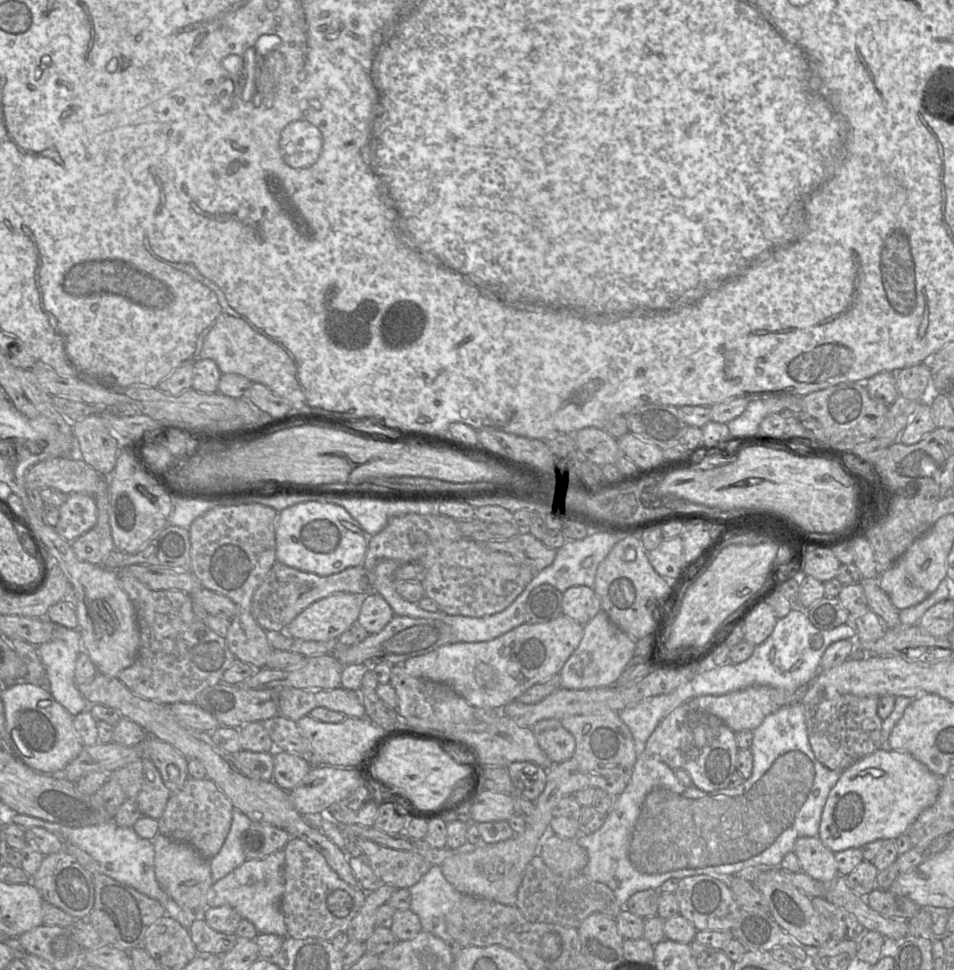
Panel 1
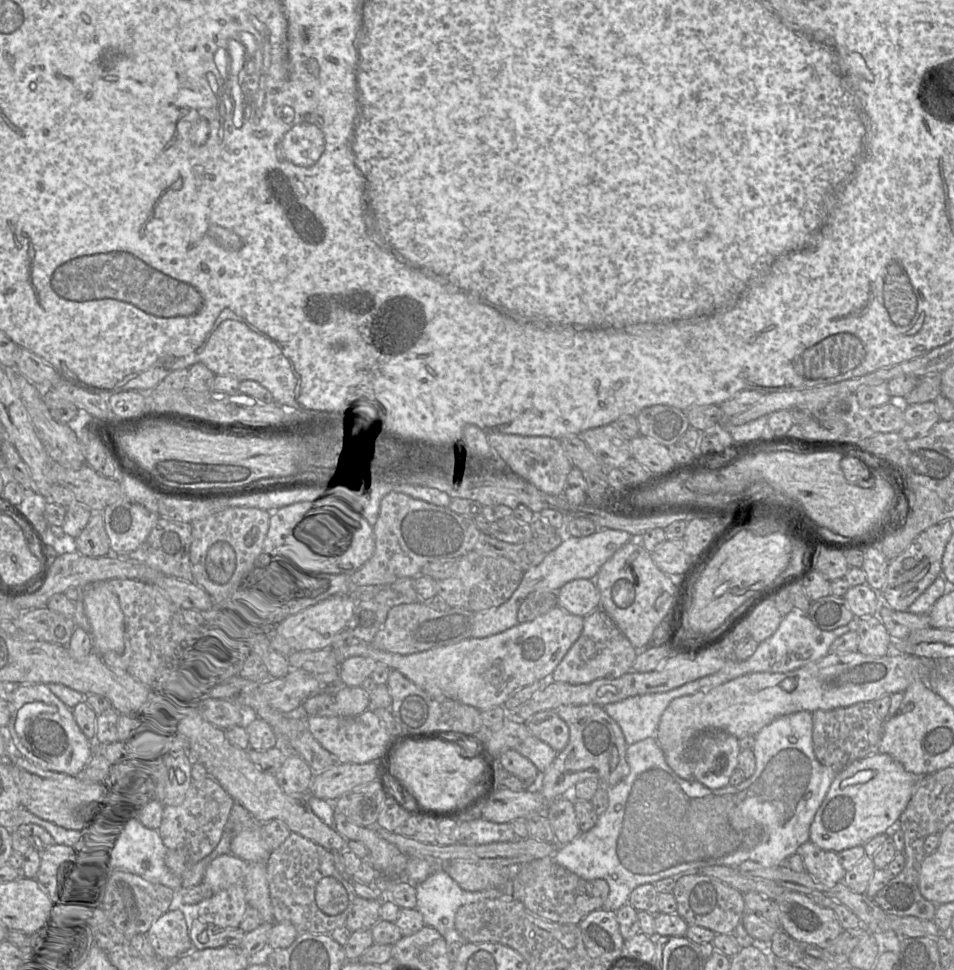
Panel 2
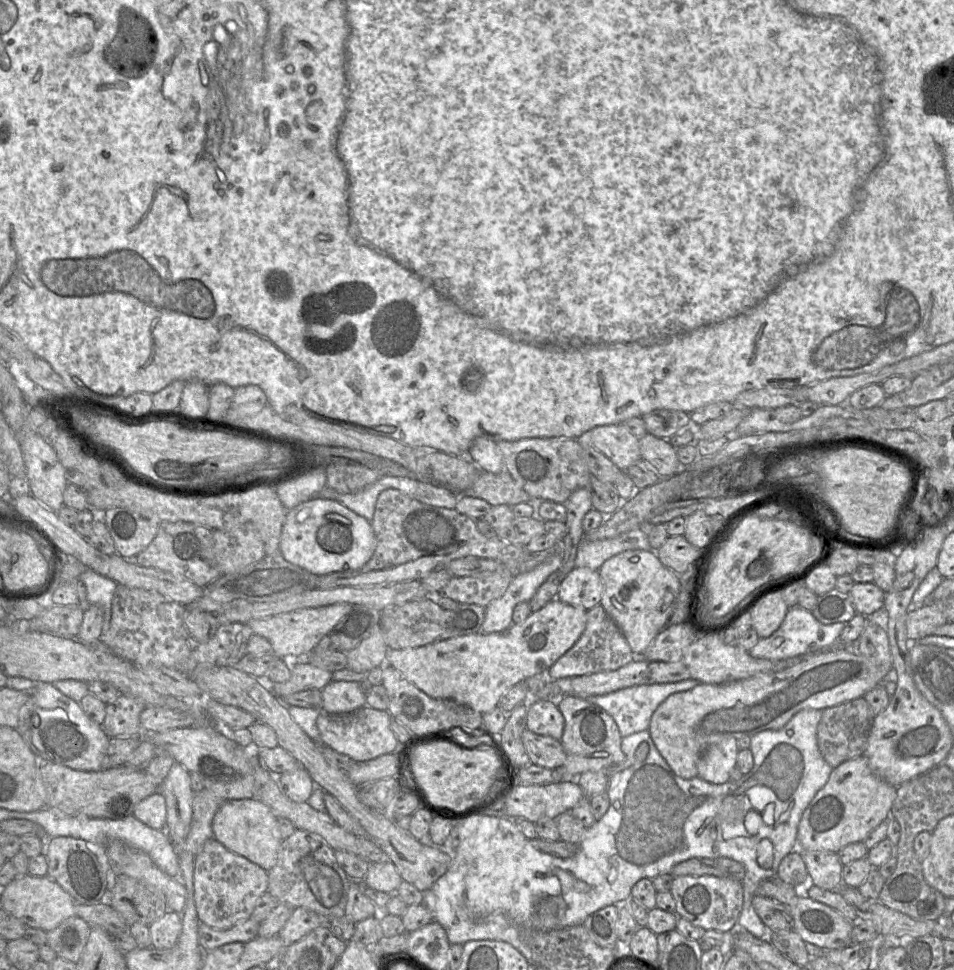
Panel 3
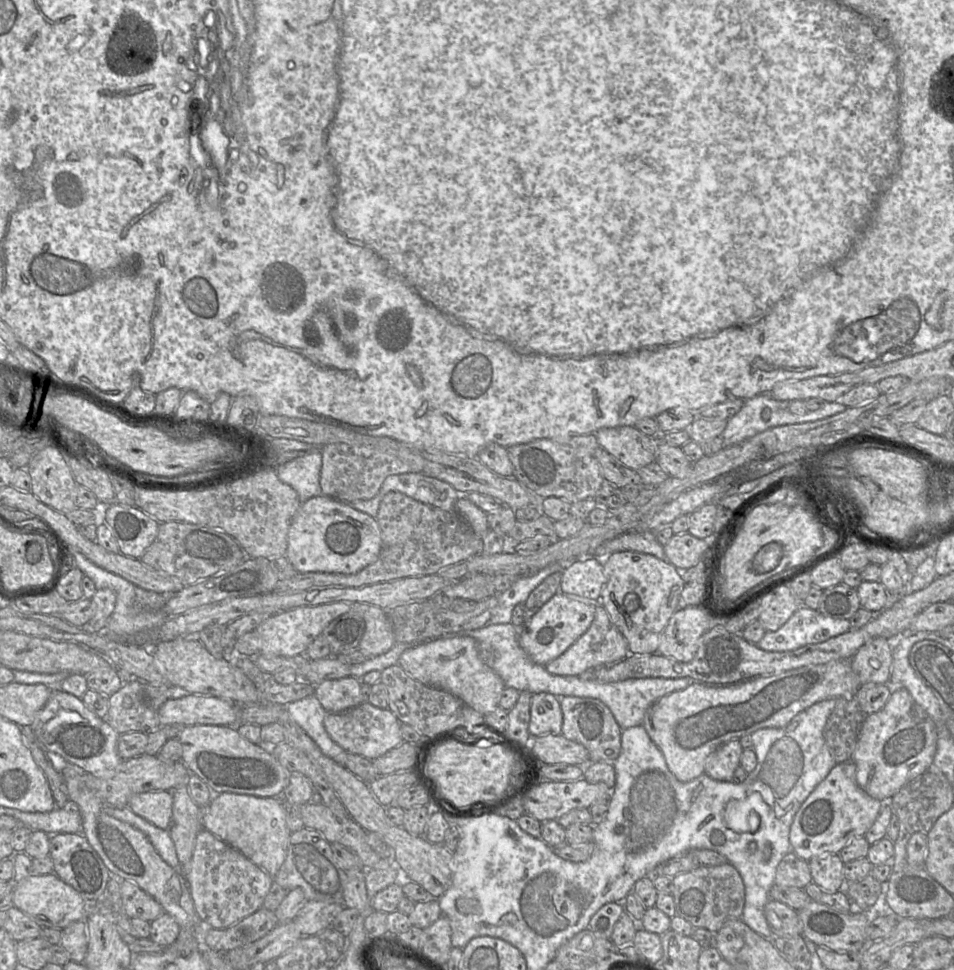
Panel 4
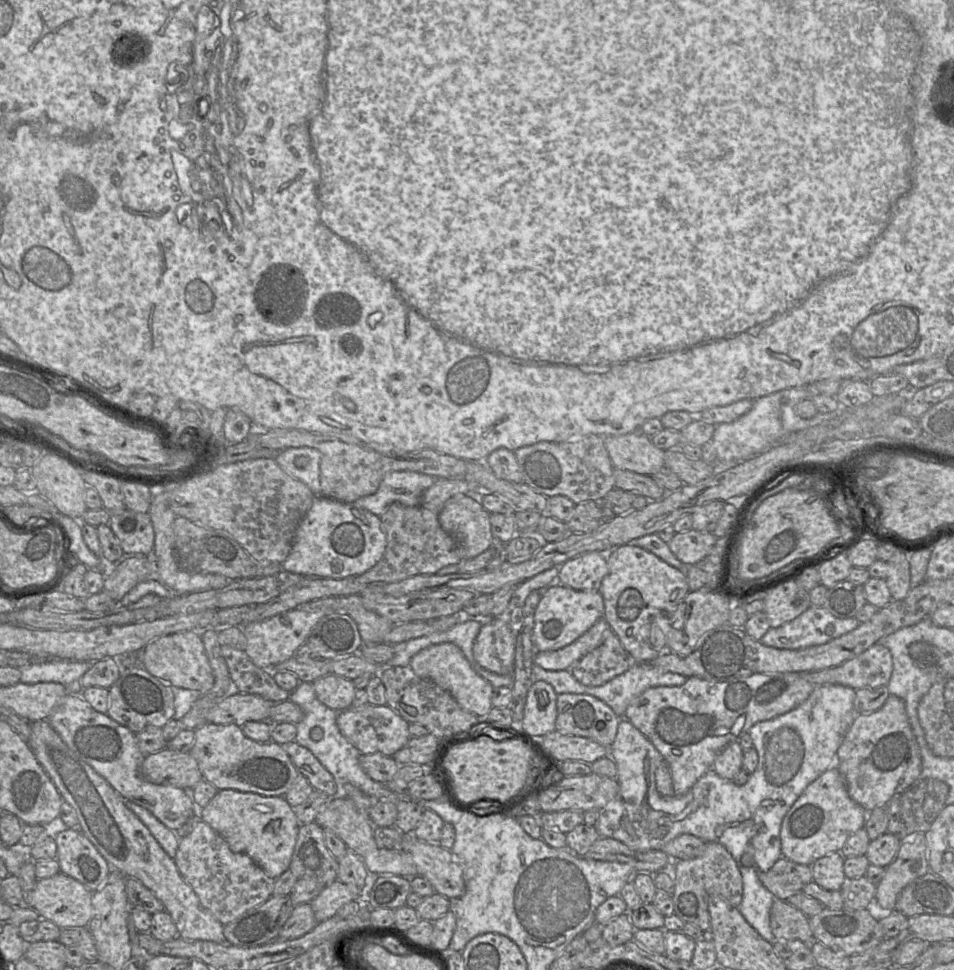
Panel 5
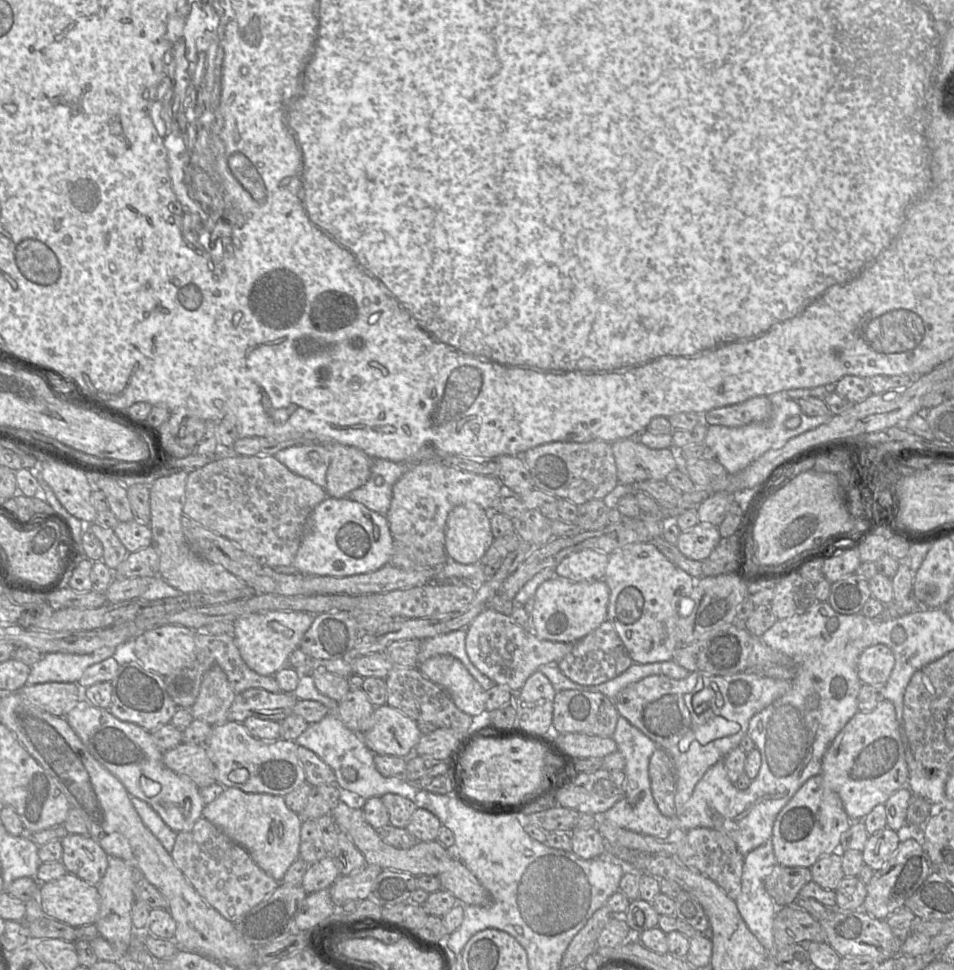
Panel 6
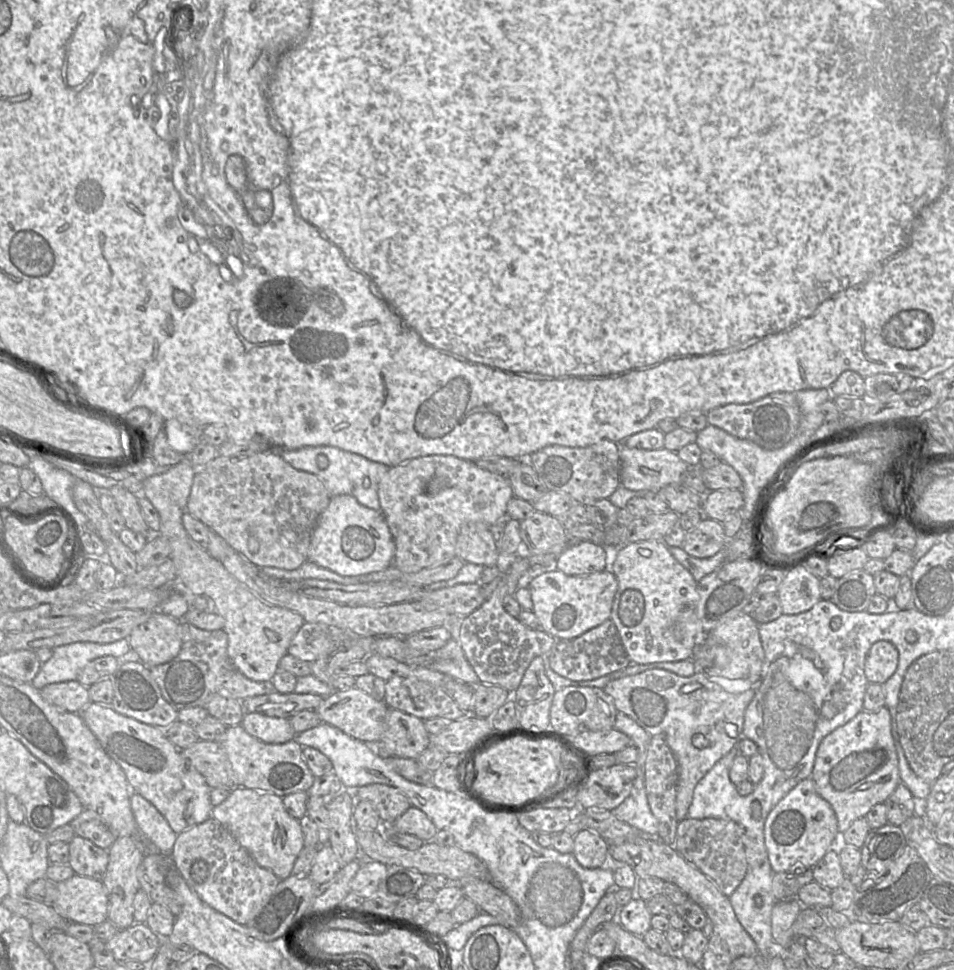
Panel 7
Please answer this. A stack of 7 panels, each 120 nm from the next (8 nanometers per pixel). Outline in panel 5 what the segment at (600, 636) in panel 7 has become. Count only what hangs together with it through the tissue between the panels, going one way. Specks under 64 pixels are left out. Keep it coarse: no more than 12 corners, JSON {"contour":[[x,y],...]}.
{"contour":[[610,630],[574,663],[583,685],[600,686],[627,671],[631,656]]}

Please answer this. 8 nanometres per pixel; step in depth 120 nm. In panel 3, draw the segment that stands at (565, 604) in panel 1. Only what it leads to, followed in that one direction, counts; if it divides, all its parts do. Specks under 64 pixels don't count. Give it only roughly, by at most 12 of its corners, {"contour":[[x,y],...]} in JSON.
{"contour":[[575,567],[557,598],[588,611],[600,604],[598,570]]}

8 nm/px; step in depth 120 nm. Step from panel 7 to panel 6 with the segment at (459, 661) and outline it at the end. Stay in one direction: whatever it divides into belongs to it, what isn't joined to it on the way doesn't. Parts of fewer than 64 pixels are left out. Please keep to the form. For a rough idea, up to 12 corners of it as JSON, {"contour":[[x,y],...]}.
{"contour":[[466,628],[422,639],[418,665],[433,656],[451,655],[463,663],[486,691],[496,684],[469,659]]}

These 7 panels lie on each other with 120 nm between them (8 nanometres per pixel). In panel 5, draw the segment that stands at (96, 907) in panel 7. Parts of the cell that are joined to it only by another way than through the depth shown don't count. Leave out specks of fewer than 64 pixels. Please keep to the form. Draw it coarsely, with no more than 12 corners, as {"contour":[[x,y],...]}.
{"contour":[[60,872],[37,881],[30,907],[60,929],[87,927],[92,894]]}

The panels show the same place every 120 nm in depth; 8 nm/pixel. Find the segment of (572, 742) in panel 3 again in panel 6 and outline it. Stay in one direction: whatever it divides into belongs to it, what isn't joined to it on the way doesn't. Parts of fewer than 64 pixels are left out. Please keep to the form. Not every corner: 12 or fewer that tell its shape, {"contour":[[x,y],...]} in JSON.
{"contour":[[600,692],[555,694],[555,733],[612,737],[619,713]]}

